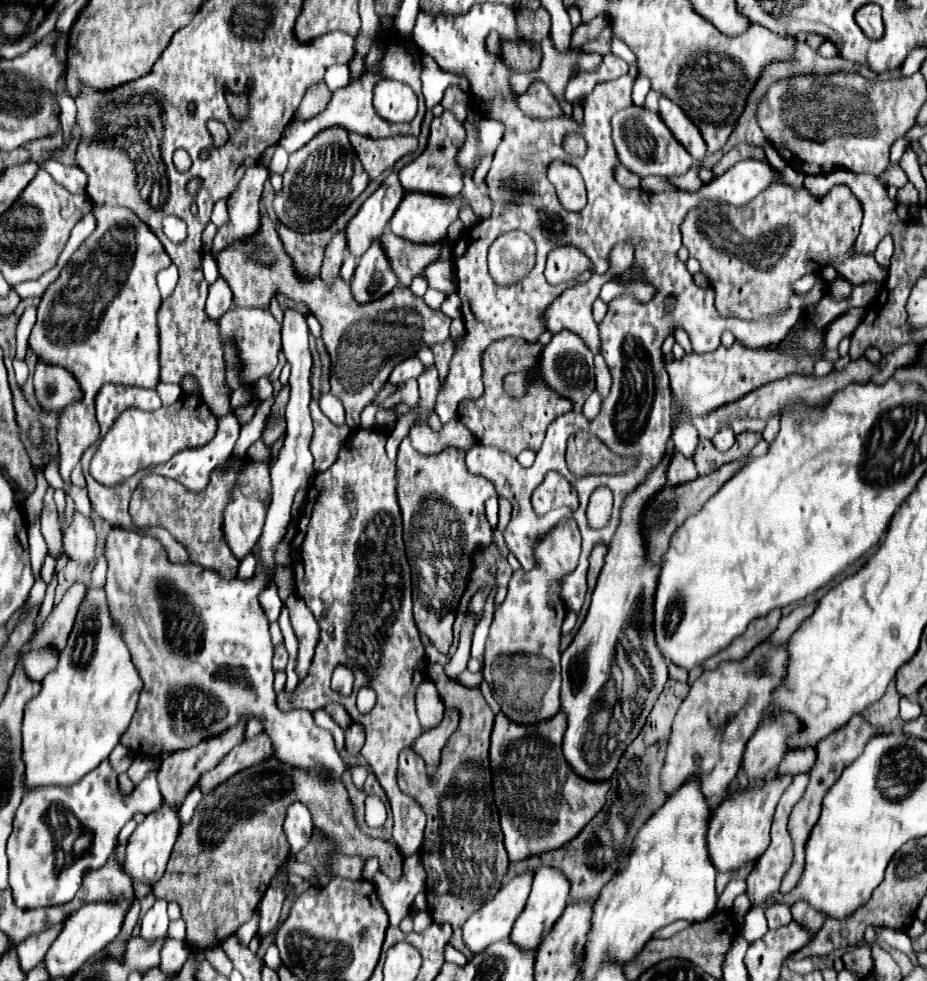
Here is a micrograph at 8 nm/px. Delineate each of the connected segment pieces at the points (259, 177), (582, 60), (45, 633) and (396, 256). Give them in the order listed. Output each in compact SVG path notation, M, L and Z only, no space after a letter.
M262 164L250 168L244 174L240 188L236 188L236 192L228 198L230 222L218 228L218 234L212 242L212 254L218 254L220 250L232 246L236 240L252 238L256 232L260 232L260 194L266 178L268 168Z
M550 36L546 40L542 40L540 46L542 46L542 64L540 64L540 70L536 70L536 74L556 96L563 112L568 116L573 116L572 105L563 97L566 84L570 82L574 68L576 70L580 68L584 72L598 70L600 62L602 62L602 54L584 52L584 50L578 52L572 46L562 52L554 46Z
M82 582L72 584L68 588L68 592L64 594L62 602L58 606L54 606L52 614L44 622L44 628L36 634L36 638L30 642L30 646L24 646L20 652L34 650L34 648L40 648L46 644L52 644L58 650L62 650L68 640L68 634L72 632L72 626L76 622L76 614L78 614L78 608L80 608L84 596L86 596L86 584L82 584Z
M388 228L380 236L380 244L400 286L410 286L412 278L420 274L422 268L434 262L440 254L438 244L432 244L432 248L416 248L416 244L404 244L404 240L400 240L398 236L392 236Z

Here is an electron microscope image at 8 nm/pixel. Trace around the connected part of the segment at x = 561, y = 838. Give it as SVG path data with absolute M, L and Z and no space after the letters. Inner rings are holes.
M502 712L496 716L490 744L490 766L494 800L500 808L500 824L510 862L520 862L530 856L564 846L606 804L610 782L584 780L576 776L564 760L560 752L564 728L564 712L534 726L516 724Z

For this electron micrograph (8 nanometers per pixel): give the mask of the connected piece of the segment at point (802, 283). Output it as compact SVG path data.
M810 272L810 274L802 276L802 278L796 282L794 292L796 292L796 294L806 294L806 292L810 292L810 288L816 286L816 282L818 282L818 274L816 274L816 272Z

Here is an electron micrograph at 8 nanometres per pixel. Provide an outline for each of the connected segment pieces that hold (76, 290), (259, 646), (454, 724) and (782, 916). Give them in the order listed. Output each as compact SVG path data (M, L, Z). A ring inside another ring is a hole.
M92 208L98 226L86 238L86 242L74 252L72 260L62 268L60 276L46 288L38 304L38 320L28 338L28 344L36 352L36 356L44 364L62 366L68 372L72 372L82 392L80 400L64 406L58 412L56 440L60 448L60 476L64 484L72 484L72 468L80 462L82 452L100 438L100 426L94 418L94 400L98 390L108 382L140 388L156 388L156 384L160 382L156 312L162 300L156 286L156 274L172 264L160 240L156 240L150 228L136 214L128 212L126 208Z
M112 528L112 532L108 534L106 538L106 558L108 558L108 580L106 580L106 600L108 600L108 608L110 608L110 614L112 614L112 620L118 624L120 632L122 632L122 638L124 642L128 644L130 648L130 654L134 658L134 664L140 672L140 678L144 682L144 688L140 692L140 700L138 700L138 708L136 708L136 714L128 726L128 730L122 734L120 742L126 746L126 748L132 748L132 750L144 750L144 752L150 752L152 756L158 756L160 750L162 752L174 752L176 748L190 748L190 746L196 746L200 740L208 738L208 736L214 736L214 734L220 734L224 732L226 728L234 726L236 722L240 720L260 720L262 722L262 728L264 728L264 734L270 736L272 740L272 746L274 746L274 756L276 760L292 766L292 768L302 768L306 772L312 772L312 774L324 774L324 778L340 778L342 772L344 772L344 760L340 758L336 746L334 746L334 738L328 730L322 730L314 724L312 720L312 714L310 712L304 712L304 710L288 710L288 712L282 712L278 708L278 704L268 704L268 686L272 686L272 678L274 678L274 670L272 670L272 664L270 664L270 658L272 658L272 648L274 644L270 642L270 634L268 634L268 618L264 616L264 608L258 600L258 596L266 590L268 586L268 572L266 568L258 562L256 564L256 572L252 578L240 578L240 576L234 576L234 578L224 578L220 572L214 572L214 570L208 570L200 564L172 564L162 548L162 544L152 538L152 536L146 536L146 534L138 534L134 530L122 530L122 528ZM168 590L176 590L178 596L182 596L186 600L186 620L178 626L172 626L172 622L168 620L166 616L166 610L164 610L164 602L168 598Z
M446 708L444 720L434 730L428 730L422 736L418 736L416 742L412 744L412 748L426 760L428 774L434 774L436 764L440 760L440 750L446 744L448 736L458 728L458 720L460 720L460 712L456 708Z
M774 902L772 906L766 906L764 910L766 910L764 914L768 920L768 928L780 928L780 926L786 926L792 922L792 914L790 914L790 908L786 904Z

